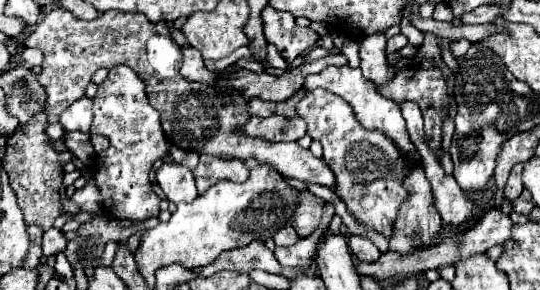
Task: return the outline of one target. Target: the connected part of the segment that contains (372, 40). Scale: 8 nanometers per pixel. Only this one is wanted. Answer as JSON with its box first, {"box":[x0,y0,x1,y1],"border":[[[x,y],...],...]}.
{"box":[359,34,395,84],"border":[[[373,34],[363,38],[359,46],[363,76],[375,84],[387,82],[387,78],[391,78],[391,74],[395,72],[395,68],[387,64],[385,42],[387,42],[385,34]]]}

